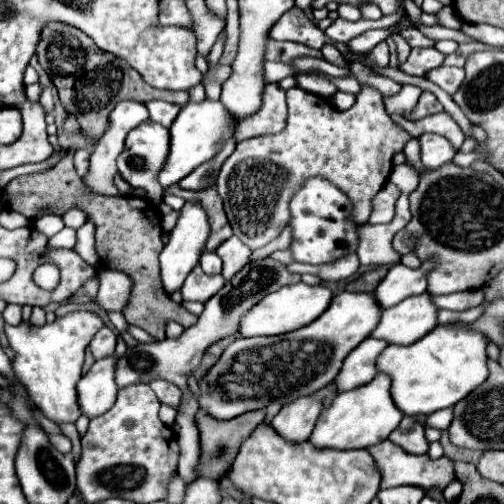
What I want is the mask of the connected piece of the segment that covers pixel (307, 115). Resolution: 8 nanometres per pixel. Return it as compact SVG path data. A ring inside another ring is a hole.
M360 84L360 92L356 94L356 102L348 110L338 110L326 98L310 94L302 88L290 88L286 92L288 98L288 124L280 134L250 138L246 142L238 142L236 150L222 164L220 174L216 178L216 190L224 200L224 212L228 222L250 250L262 248L270 244L274 238L290 222L290 200L302 188L308 178L320 176L330 180L336 188L340 188L352 202L352 220L356 224L366 224L372 212L372 198L380 192L392 172L392 158L396 152L402 152L406 142L412 138L402 126L394 124L394 120L386 114L382 104L382 94L368 86Z

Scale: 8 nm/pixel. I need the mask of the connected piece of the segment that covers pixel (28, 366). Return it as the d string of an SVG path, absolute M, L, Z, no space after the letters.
M72 312L56 318L46 326L32 326L30 322L22 322L20 326L6 324L4 332L16 358L12 362L18 380L28 388L32 402L42 414L52 422L76 422L80 412L76 384L82 376L84 350L94 338L94 334L102 328L102 320L92 312Z

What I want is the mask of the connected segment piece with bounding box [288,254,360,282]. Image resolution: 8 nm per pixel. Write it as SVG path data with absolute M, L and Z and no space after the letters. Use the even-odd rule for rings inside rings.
M346 254L330 264L320 264L320 266L310 266L310 264L300 264L294 262L288 266L288 270L296 272L296 274L316 274L320 276L324 282L338 282L338 280L346 280L350 276L356 274L358 270L358 258L356 254Z

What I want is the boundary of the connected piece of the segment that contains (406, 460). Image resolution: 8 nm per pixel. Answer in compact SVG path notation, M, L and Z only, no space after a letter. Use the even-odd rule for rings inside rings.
M384 440L380 444L374 444L374 446L368 446L366 448L370 452L370 456L374 458L376 462L376 468L382 476L380 480L380 488L394 488L394 486L418 486L422 488L424 492L430 492L432 488L438 488L444 492L444 488L456 480L456 474L454 474L454 460L448 458L448 456L442 456L438 460L432 460L428 454L408 454L406 450L402 450L400 446L396 446L394 442L390 440Z

